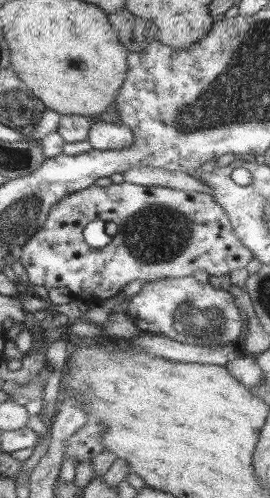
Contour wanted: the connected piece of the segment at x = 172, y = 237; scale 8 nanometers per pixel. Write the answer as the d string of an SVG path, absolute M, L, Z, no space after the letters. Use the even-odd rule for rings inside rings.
M127 182L111 184L106 187L95 186L92 184L92 186L87 189L75 191L75 193L67 195L67 197L63 197L61 201L57 201L57 203L51 207L51 211L49 211L47 221L45 221L43 227L41 227L41 229L39 229L39 231L37 231L25 245L23 245L21 251L17 253L16 256L25 268L29 281L33 286L41 285L41 287L46 287L48 290L53 287L67 287L74 299L85 299L92 302L102 302L109 297L117 295L121 292L121 289L125 287L127 283L131 283L131 281L140 280L142 283L149 283L167 277L173 277L173 279L177 277L191 277L194 275L195 271L205 271L208 275L221 277L221 275L230 275L231 271L235 271L235 269L245 268L247 263L253 259L252 251L249 251L249 249L243 245L241 239L237 237L237 233L235 233L235 229L233 229L233 225L231 225L230 217L227 215L227 211L213 199L213 196L210 193L176 190L169 187L146 187ZM97 218L106 221L112 227L113 234L111 243L109 243L107 247L102 247L101 249L95 249L94 247L87 245L83 237L85 226L90 221Z

